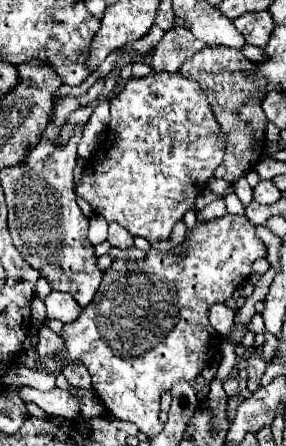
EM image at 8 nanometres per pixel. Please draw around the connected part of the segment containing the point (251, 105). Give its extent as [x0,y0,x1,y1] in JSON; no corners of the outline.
[180,45,268,183]

